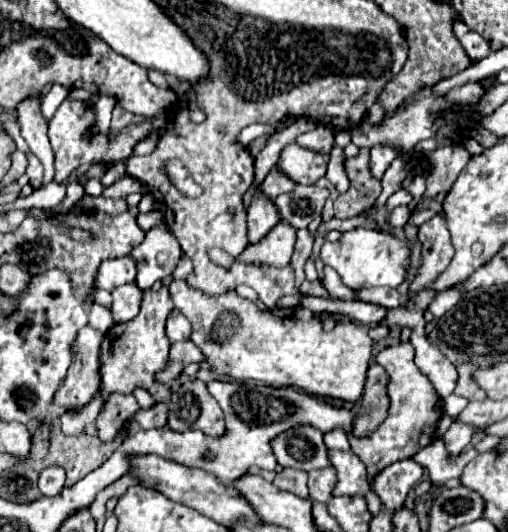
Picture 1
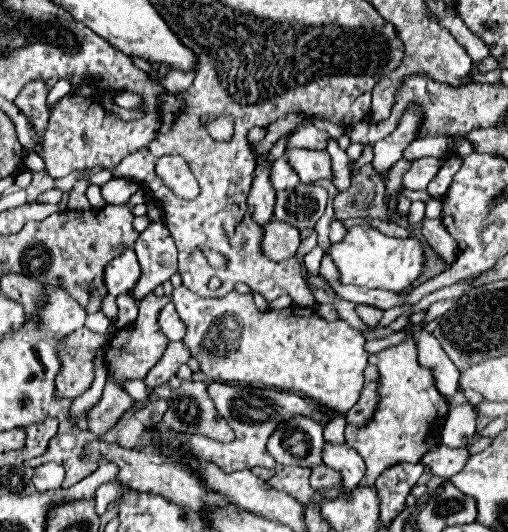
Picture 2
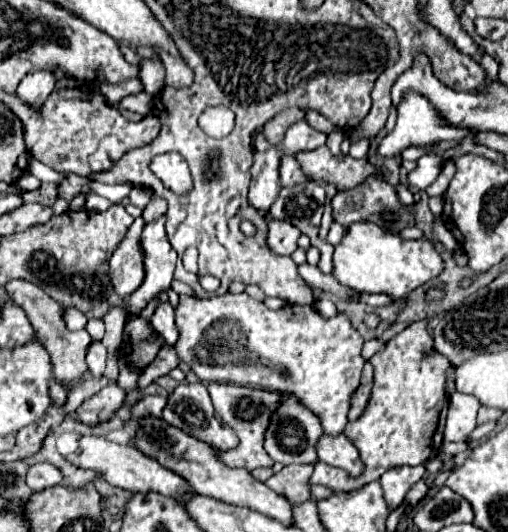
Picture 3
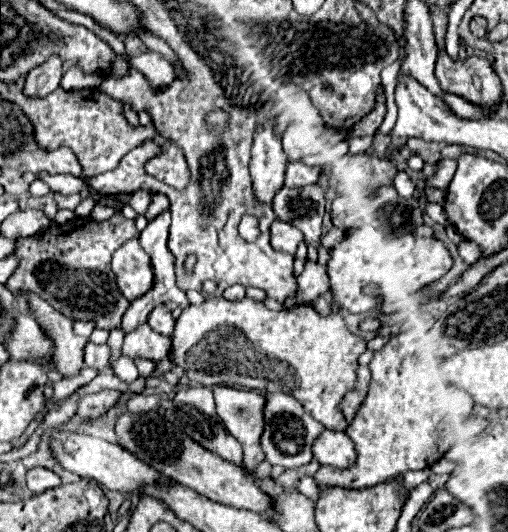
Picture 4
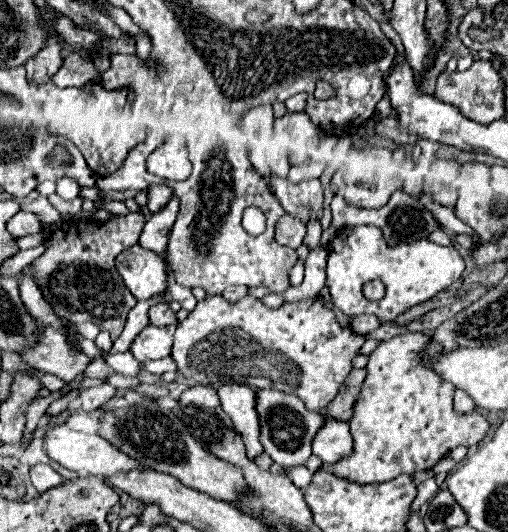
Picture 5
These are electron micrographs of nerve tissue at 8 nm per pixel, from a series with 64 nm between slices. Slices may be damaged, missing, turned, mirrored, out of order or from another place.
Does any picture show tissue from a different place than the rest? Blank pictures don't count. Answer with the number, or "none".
none

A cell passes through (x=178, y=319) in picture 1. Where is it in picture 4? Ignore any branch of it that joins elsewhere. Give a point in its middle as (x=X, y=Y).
(x=162, y=318)

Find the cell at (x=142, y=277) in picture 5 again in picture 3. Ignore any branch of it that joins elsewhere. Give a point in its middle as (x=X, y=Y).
(x=127, y=270)

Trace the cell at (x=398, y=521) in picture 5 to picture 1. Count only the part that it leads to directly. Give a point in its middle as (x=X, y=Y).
(x=352, y=513)

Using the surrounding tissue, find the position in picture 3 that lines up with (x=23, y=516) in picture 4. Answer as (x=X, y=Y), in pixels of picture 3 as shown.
(x=21, y=513)

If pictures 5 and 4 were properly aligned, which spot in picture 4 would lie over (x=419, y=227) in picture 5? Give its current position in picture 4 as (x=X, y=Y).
(x=413, y=223)

